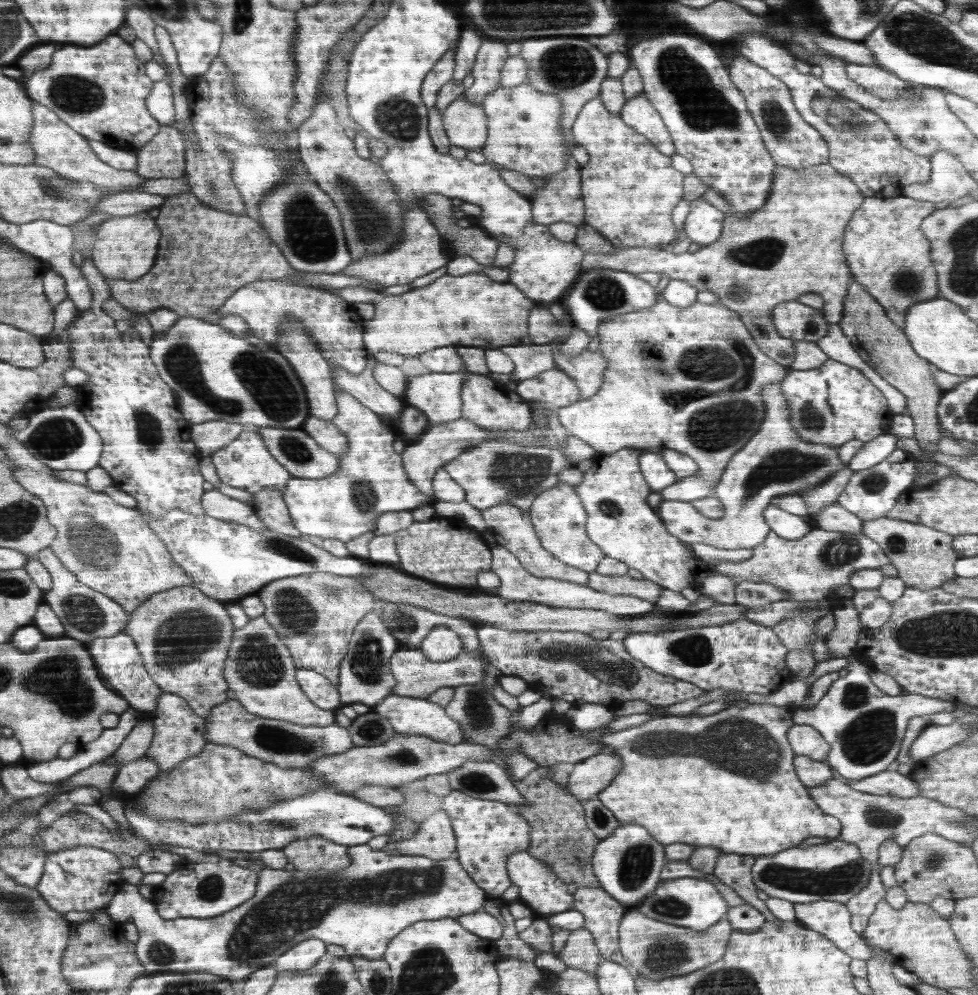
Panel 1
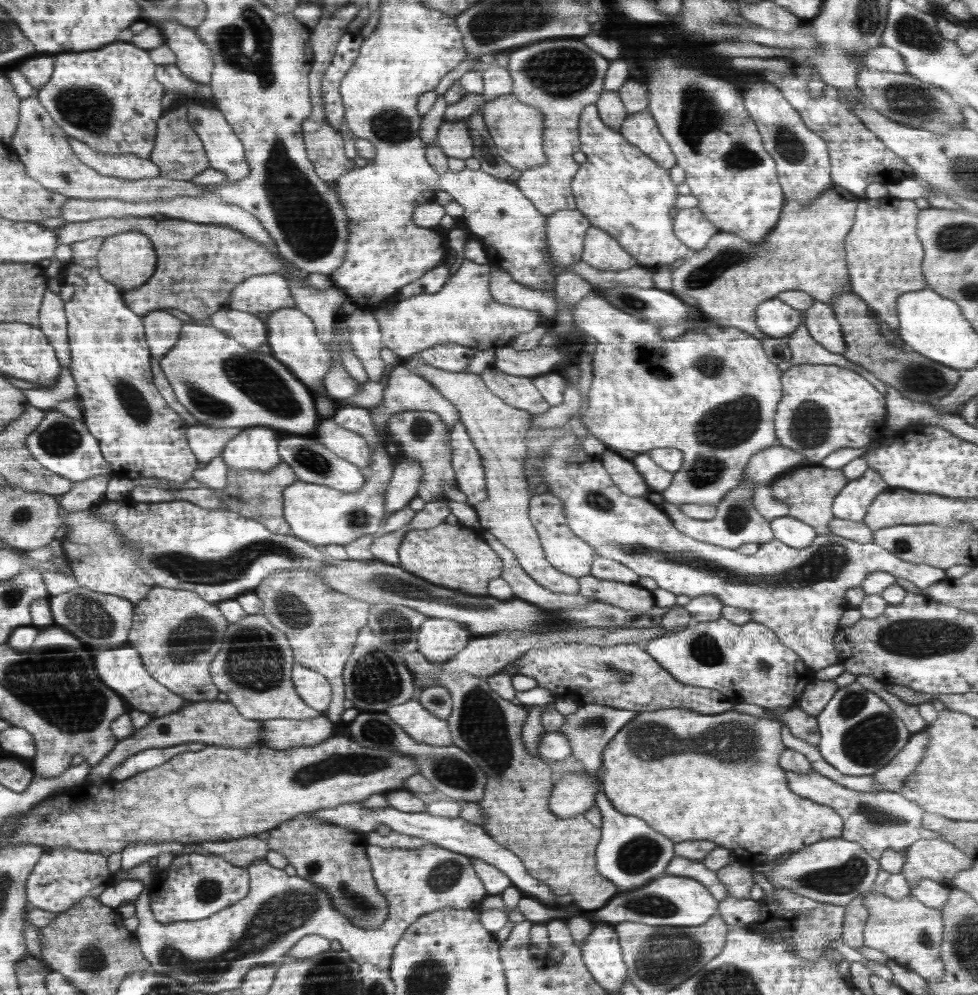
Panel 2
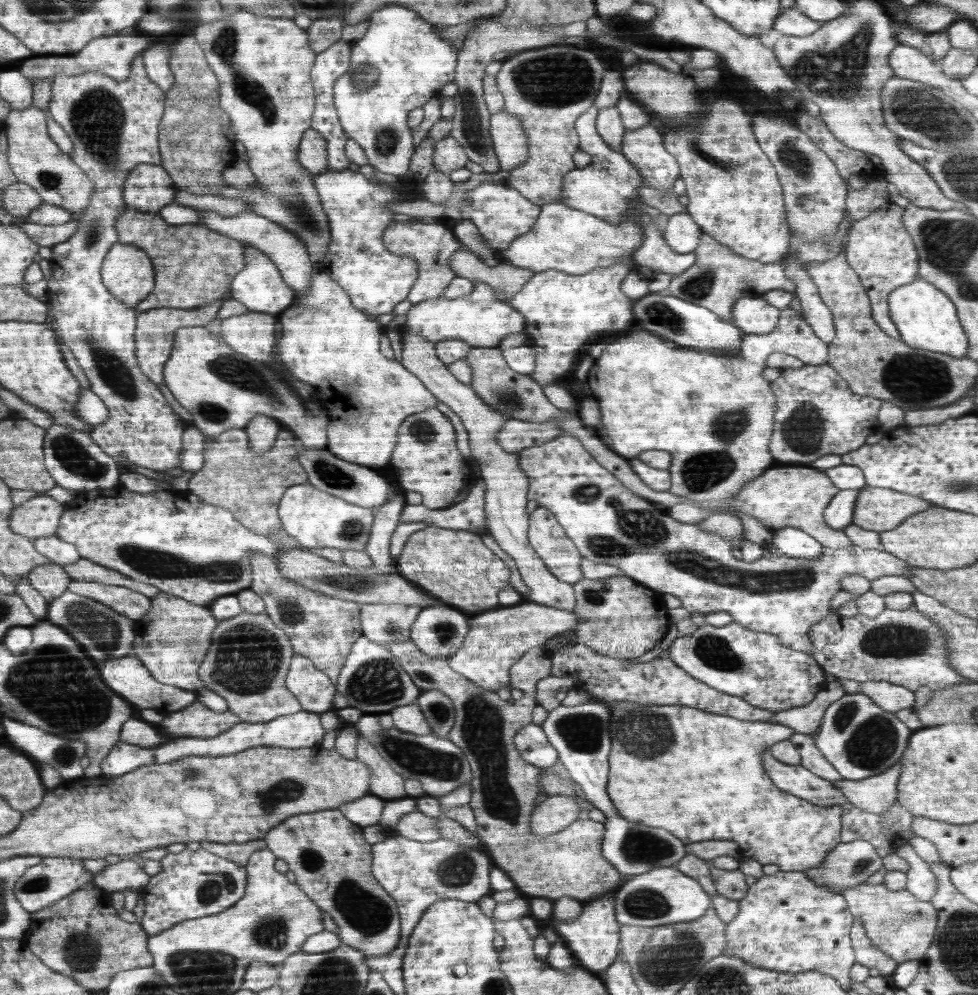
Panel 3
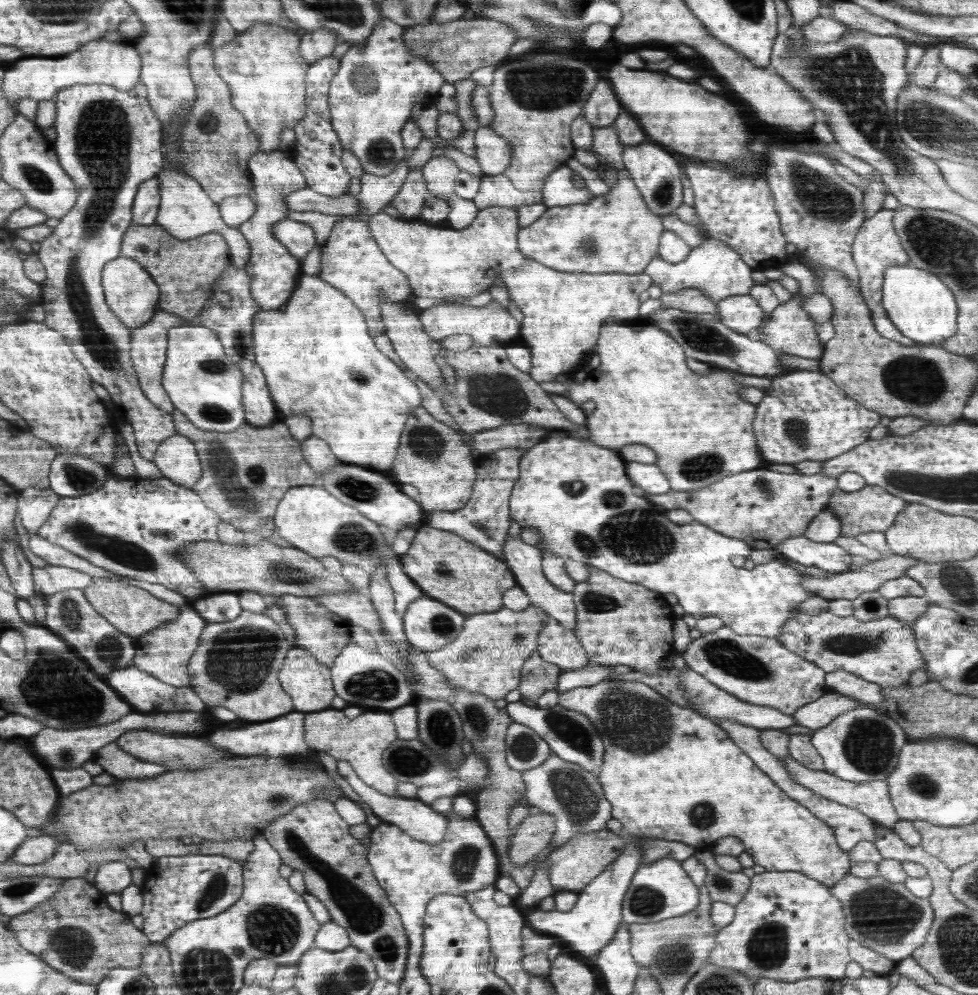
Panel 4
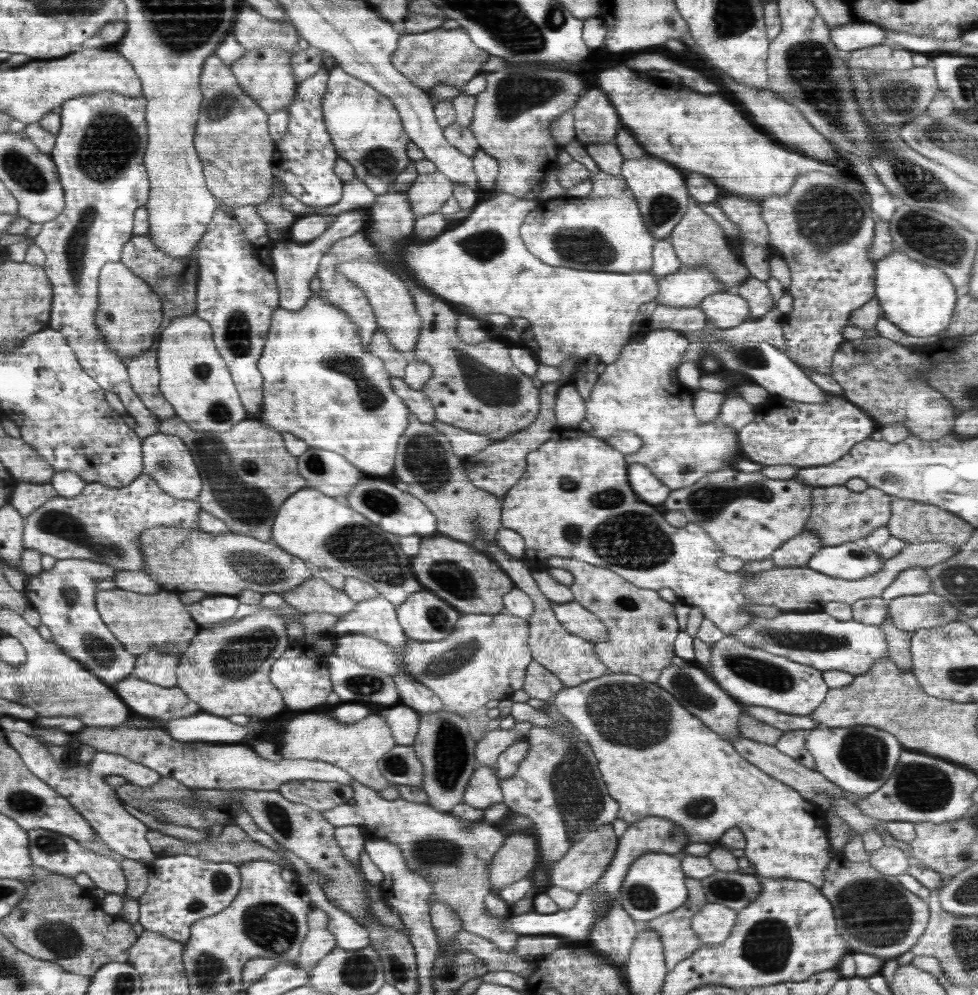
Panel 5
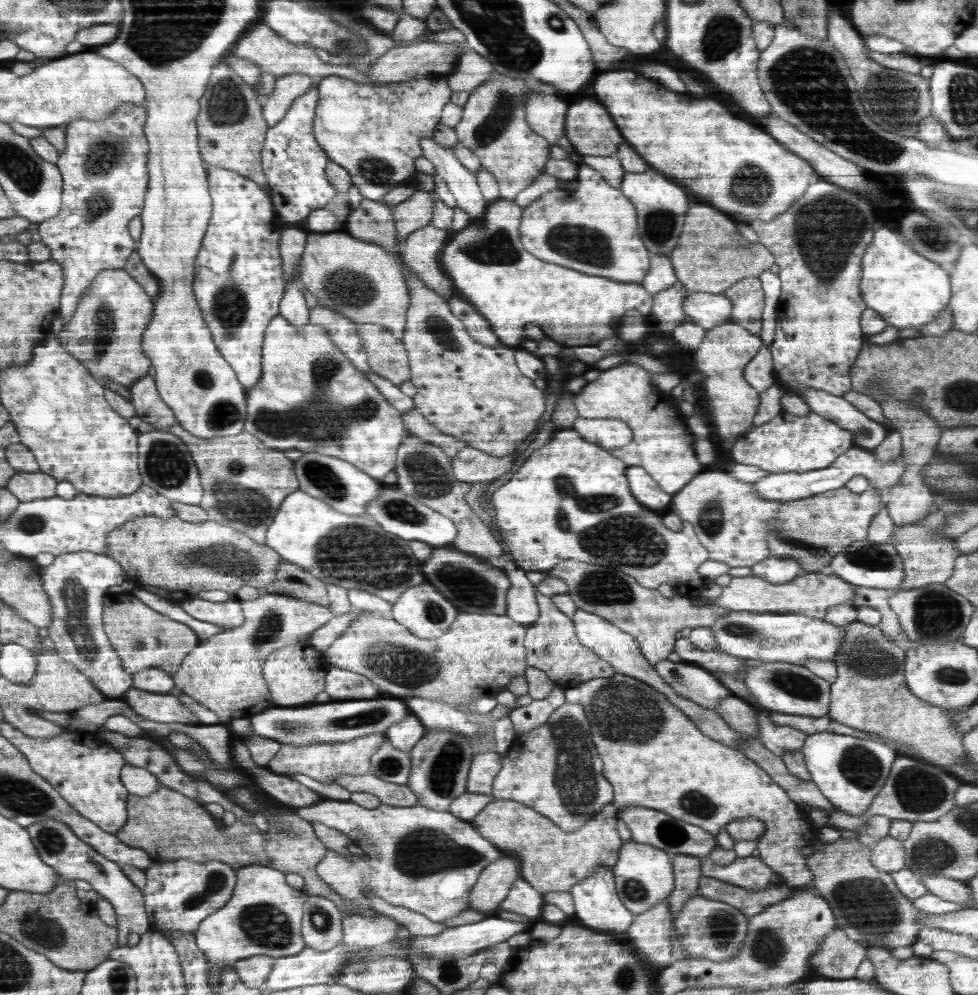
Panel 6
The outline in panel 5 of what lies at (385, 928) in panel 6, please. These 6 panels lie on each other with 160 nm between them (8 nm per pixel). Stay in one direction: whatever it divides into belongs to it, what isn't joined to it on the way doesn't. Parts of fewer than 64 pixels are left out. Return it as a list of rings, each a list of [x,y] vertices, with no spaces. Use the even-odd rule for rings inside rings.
[[[309,882],[304,886],[304,890],[306,890],[306,895],[312,896],[312,903],[328,915],[330,922],[328,922],[327,929],[330,934],[335,936],[338,947],[346,950],[356,950],[369,946],[371,940],[367,937],[367,930],[358,925],[348,914],[335,908],[327,900],[322,888],[316,882]]]

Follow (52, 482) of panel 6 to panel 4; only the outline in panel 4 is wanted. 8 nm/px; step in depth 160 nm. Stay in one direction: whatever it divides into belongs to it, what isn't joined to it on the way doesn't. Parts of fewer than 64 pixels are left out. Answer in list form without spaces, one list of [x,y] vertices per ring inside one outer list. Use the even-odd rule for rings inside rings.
[[[50,487],[21,490],[19,496],[20,524],[29,533],[38,533],[60,499],[59,493],[55,493]]]

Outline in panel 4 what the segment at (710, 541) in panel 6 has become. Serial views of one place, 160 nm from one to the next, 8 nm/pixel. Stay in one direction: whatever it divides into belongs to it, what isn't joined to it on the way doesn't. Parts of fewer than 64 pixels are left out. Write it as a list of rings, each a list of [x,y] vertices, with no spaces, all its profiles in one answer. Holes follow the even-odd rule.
[[[758,468],[725,476],[722,480],[700,490],[676,491],[670,489],[663,495],[649,495],[640,487],[635,485],[634,487],[638,496],[645,497],[656,506],[662,505],[666,510],[684,509],[693,516],[694,521],[709,526],[721,535],[743,540],[753,550],[757,548],[773,549],[784,539],[804,535],[812,519],[828,506],[831,494],[837,489],[837,480],[822,473],[786,474],[770,471],[767,468]]]

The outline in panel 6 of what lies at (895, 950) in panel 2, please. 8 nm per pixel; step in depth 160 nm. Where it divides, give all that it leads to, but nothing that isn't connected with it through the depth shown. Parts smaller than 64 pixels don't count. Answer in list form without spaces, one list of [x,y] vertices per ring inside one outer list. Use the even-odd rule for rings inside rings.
[[[816,839],[813,854],[806,858],[813,874],[813,884],[830,905],[834,927],[845,932],[850,940],[859,940],[867,946],[902,948],[917,942],[920,910],[896,886],[891,873],[878,870],[870,862],[871,850],[858,841],[840,839],[827,844]]]

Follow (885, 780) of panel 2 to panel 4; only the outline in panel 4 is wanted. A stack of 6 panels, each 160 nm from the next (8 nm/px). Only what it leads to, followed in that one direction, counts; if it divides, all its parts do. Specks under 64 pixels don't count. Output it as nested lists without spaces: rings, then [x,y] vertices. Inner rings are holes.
[[[778,756],[781,763],[785,764],[788,769],[792,781],[794,784],[800,784],[804,789],[808,788],[810,792],[822,796],[826,800],[832,800],[837,804],[843,805],[858,810],[861,814],[868,816],[874,822],[884,826],[893,828],[896,823],[899,822],[898,816],[890,802],[890,796],[888,796],[888,784],[885,780],[868,781],[868,784],[856,784],[850,783],[846,780],[841,780],[838,776],[833,776],[826,771],[810,770],[800,764],[797,760],[794,760],[791,756]]]

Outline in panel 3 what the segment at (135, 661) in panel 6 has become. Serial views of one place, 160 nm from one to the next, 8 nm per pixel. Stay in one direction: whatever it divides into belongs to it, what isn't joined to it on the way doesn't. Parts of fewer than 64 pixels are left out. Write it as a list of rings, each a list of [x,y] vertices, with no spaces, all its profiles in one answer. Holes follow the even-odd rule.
[[[72,580],[67,590],[107,604],[112,610],[131,618],[134,622],[144,618],[152,608],[151,597],[144,596],[144,593],[98,581]]]

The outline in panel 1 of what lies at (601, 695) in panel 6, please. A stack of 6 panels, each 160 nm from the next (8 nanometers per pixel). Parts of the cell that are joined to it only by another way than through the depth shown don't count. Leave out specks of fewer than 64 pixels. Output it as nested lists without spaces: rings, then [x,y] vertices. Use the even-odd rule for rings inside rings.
[[[750,704],[740,708],[740,706],[730,705],[713,715],[698,716],[686,714],[682,716],[664,715],[655,716],[648,722],[643,722],[638,726],[604,733],[601,736],[603,748],[616,753],[623,762],[623,768],[618,775],[596,796],[602,805],[610,810],[617,822],[620,824],[637,823],[642,824],[658,842],[664,846],[674,844],[674,842],[684,842],[684,844],[698,844],[698,846],[716,846],[722,853],[735,853],[738,855],[749,855],[754,858],[760,856],[770,856],[786,850],[788,848],[799,847],[802,842],[810,837],[820,837],[826,839],[837,839],[841,831],[840,820],[834,816],[825,814],[814,800],[808,796],[806,787],[798,780],[797,772],[794,768],[795,754],[791,749],[787,732],[791,726],[795,725],[793,716],[795,715],[793,706],[778,707],[774,704]]]

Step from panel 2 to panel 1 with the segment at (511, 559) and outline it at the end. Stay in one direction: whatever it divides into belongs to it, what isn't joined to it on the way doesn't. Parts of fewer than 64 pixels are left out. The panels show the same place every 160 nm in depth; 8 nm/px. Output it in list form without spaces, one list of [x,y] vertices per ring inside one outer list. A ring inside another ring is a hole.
[[[497,544],[491,548],[492,562],[491,571],[500,578],[500,586],[494,590],[482,592],[488,596],[497,596],[504,600],[516,600],[520,602],[534,602],[549,607],[566,607],[573,609],[594,609],[609,612],[613,615],[641,615],[654,610],[655,603],[642,600],[638,597],[613,595],[598,592],[588,585],[574,584],[566,580],[554,580],[552,578],[539,578],[528,572],[523,567],[519,557],[511,550]]]

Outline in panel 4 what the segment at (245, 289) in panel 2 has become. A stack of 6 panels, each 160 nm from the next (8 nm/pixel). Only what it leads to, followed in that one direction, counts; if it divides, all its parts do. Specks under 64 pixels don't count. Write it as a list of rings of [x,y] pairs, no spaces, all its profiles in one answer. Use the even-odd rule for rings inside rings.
[[[279,149],[270,154],[264,154],[260,150],[248,158],[248,171],[252,179],[253,197],[256,199],[257,207],[255,215],[239,226],[239,231],[243,233],[251,250],[245,268],[251,273],[251,292],[259,302],[260,309],[280,310],[294,294],[301,274],[301,264],[287,251],[286,245],[274,235],[274,228],[279,220],[288,219],[285,215],[286,211],[290,210],[286,201],[287,196],[306,187],[307,179],[292,159],[290,150]]]

